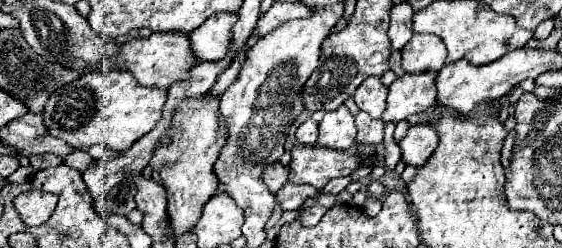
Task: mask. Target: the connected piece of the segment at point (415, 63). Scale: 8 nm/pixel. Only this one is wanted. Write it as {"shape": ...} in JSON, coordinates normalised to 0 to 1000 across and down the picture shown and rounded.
{"shape":[[[735,137],[735,153],[717,185],[714,210],[714,266],[721,290],[778,290],[795,234],[792,177],[774,137]]]}

